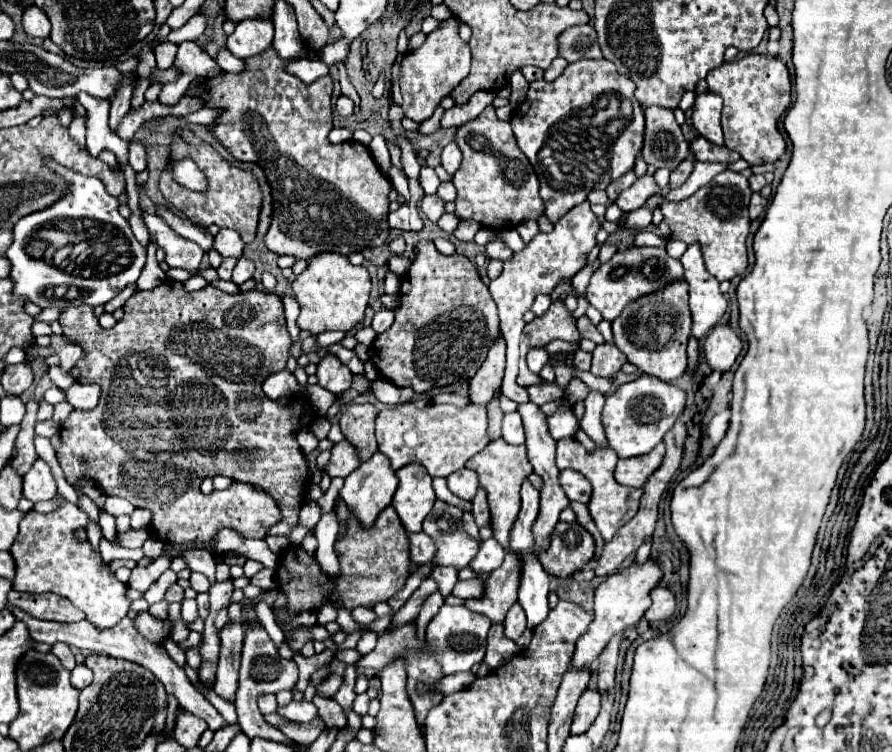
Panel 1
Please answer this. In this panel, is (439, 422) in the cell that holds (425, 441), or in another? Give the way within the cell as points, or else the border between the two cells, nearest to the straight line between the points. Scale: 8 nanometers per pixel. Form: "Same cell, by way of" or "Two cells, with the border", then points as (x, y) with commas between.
Same cell, by way of (434, 432)

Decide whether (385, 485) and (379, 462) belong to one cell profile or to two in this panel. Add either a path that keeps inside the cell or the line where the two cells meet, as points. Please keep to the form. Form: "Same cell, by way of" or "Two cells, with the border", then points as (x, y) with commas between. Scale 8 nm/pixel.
Same cell, by way of (381, 474)

